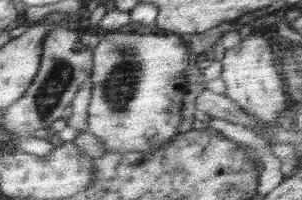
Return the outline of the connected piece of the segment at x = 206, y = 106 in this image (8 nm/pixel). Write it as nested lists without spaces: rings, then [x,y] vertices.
[[[205,89],[201,92],[196,100],[193,100],[196,109],[209,114],[209,116],[226,120],[230,123],[241,124],[242,126],[251,126],[253,129],[257,126],[257,118],[245,114],[225,94],[216,94],[215,92]]]

